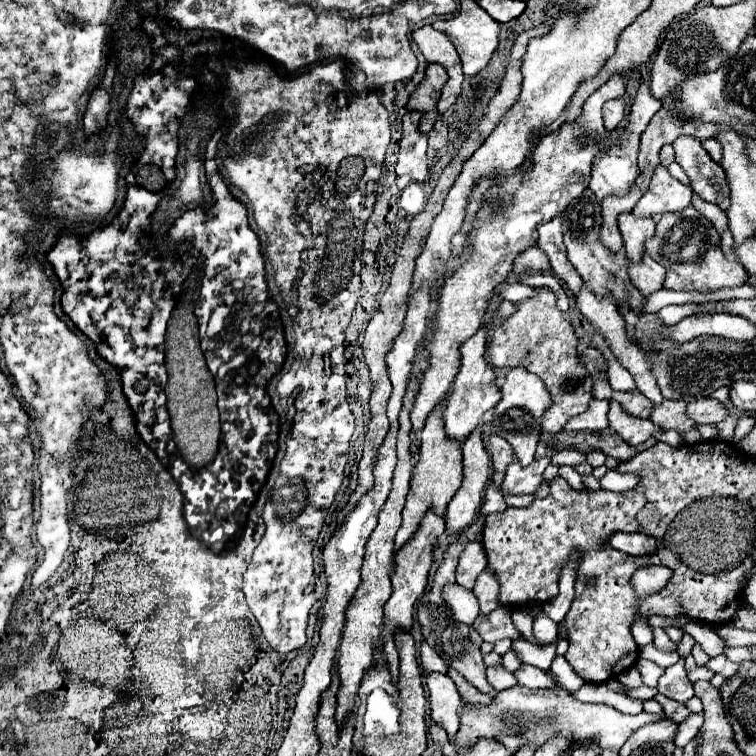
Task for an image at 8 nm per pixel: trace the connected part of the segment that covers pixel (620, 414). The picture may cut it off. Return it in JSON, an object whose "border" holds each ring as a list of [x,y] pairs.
{"border":[[[616,401],[610,403],[610,411],[608,411],[608,421],[610,427],[628,443],[638,447],[640,443],[644,443],[648,437],[652,437],[656,431],[660,431],[650,419],[636,419],[636,417],[628,417],[620,405]]]}

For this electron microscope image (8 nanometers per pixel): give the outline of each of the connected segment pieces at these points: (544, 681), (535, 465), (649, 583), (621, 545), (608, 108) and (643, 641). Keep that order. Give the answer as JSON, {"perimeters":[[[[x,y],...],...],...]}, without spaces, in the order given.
{"perimeters":[[[[522,665],[518,671],[516,671],[516,679],[520,681],[520,685],[526,685],[526,687],[544,687],[544,689],[554,689],[556,683],[554,679],[544,673],[542,669],[536,669],[532,665]]],[[[534,459],[532,465],[520,467],[520,463],[510,463],[502,483],[502,495],[530,495],[536,493],[544,481],[544,469],[550,465],[550,459]]],[[[658,565],[658,567],[644,567],[644,569],[638,569],[632,577],[632,587],[636,589],[636,593],[640,597],[646,597],[646,595],[652,595],[656,591],[660,591],[666,581],[670,579],[670,569]]],[[[616,533],[614,537],[610,537],[608,543],[614,549],[628,553],[628,555],[650,555],[650,553],[656,553],[658,549],[658,541],[642,533],[626,533],[626,535]]],[[[616,97],[616,99],[610,99],[604,103],[604,125],[608,131],[612,131],[624,117],[624,109],[626,109],[626,103],[622,97]]],[[[638,617],[638,621],[632,625],[632,635],[634,635],[634,641],[638,647],[652,643],[652,629],[648,627],[644,617]]]]}

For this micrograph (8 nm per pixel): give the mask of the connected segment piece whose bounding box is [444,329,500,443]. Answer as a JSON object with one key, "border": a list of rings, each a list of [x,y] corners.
{"border":[[[480,329],[460,347],[460,357],[462,357],[460,369],[446,397],[446,407],[444,407],[444,433],[448,439],[458,443],[464,443],[468,435],[478,427],[482,415],[500,401],[500,391],[494,385],[496,375],[492,367],[486,363],[484,353],[486,353],[486,329]]]}

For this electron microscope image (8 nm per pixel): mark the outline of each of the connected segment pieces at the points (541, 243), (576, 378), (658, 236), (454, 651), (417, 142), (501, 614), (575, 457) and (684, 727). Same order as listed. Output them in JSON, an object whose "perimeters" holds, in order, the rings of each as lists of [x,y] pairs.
{"perimeters":[[[[554,217],[552,221],[542,223],[538,227],[538,241],[536,241],[536,245],[548,255],[552,273],[556,277],[560,277],[566,283],[566,287],[576,295],[576,289],[580,289],[582,277],[576,273],[576,269],[566,259],[566,249],[564,249],[564,243],[562,243],[560,217]]],[[[538,287],[536,295],[528,301],[518,301],[516,311],[494,329],[488,341],[488,359],[492,367],[520,365],[530,373],[536,373],[552,393],[552,405],[542,415],[544,433],[558,433],[570,417],[584,413],[592,399],[592,377],[586,367],[576,361],[576,345],[578,339],[574,329],[556,307],[556,297],[548,287]]],[[[688,205],[678,213],[664,213],[656,223],[656,233],[646,241],[646,253],[666,267],[666,289],[676,291],[716,291],[722,287],[738,287],[746,281],[746,269],[738,261],[724,257],[718,247],[720,235],[710,221]]],[[[456,541],[456,543],[452,543],[452,545],[446,549],[444,561],[442,561],[442,565],[440,565],[438,571],[436,571],[430,589],[428,589],[428,591],[422,595],[422,599],[418,601],[418,621],[420,621],[420,627],[422,627],[424,639],[428,641],[428,645],[432,645],[432,647],[436,649],[436,653],[442,657],[442,661],[444,661],[448,667],[456,669],[456,671],[458,671],[470,685],[474,685],[480,693],[488,693],[490,697],[496,697],[498,691],[496,691],[496,689],[488,683],[488,679],[486,679],[486,665],[484,665],[484,661],[482,661],[482,651],[480,651],[480,647],[478,647],[476,643],[472,643],[470,637],[468,637],[470,627],[468,627],[468,625],[460,625],[458,621],[452,621],[452,613],[450,613],[450,609],[444,605],[444,601],[442,601],[442,597],[440,597],[442,587],[444,587],[446,583],[454,583],[454,571],[456,571],[456,567],[458,567],[458,559],[460,559],[462,551],[466,549],[466,545],[468,545],[466,541]]],[[[408,111],[402,117],[402,139],[396,163],[396,175],[410,175],[414,181],[422,183],[428,175],[426,159],[426,135],[418,131],[420,113]]],[[[498,607],[496,613],[490,613],[488,617],[480,615],[478,621],[474,621],[474,629],[482,635],[484,641],[496,643],[500,639],[520,639],[522,633],[514,627],[510,611],[506,607]]],[[[564,449],[564,451],[560,451],[560,453],[556,453],[552,457],[552,465],[570,465],[570,467],[576,467],[576,465],[580,465],[584,461],[586,461],[584,453],[580,453],[580,451],[568,451],[568,449]]],[[[702,713],[686,717],[686,719],[684,719],[684,721],[678,725],[678,731],[676,731],[676,737],[674,737],[676,747],[684,747],[684,745],[686,745],[686,743],[688,743],[692,737],[696,737],[696,735],[698,735],[698,731],[700,731],[702,721],[704,721]]]]}

